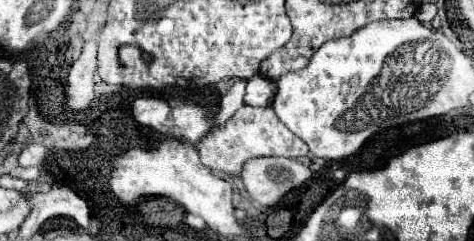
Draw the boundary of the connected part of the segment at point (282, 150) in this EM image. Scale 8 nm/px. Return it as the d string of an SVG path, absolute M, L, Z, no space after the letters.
M250 105L240 107L222 127L214 127L212 131L208 131L196 143L196 149L200 153L202 165L206 165L208 169L214 169L214 171L224 171L228 175L236 175L236 177L240 177L244 163L248 159L254 159L254 157L292 157L292 159L298 159L298 157L308 155L306 143L302 143L302 139L298 139L292 131L288 131L288 127L284 123L278 121L272 107L256 109Z

